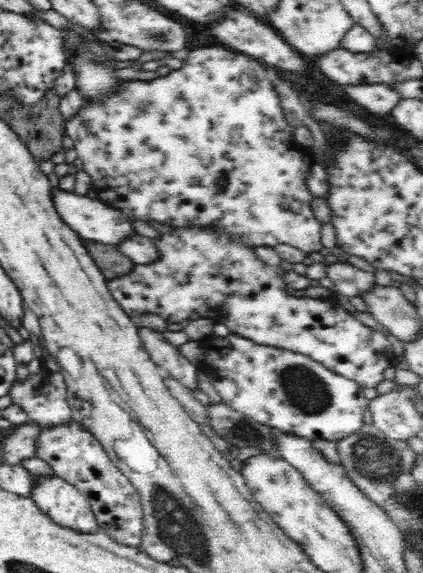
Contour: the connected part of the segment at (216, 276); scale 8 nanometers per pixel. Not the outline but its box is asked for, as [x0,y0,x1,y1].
[108,231,397,388]

